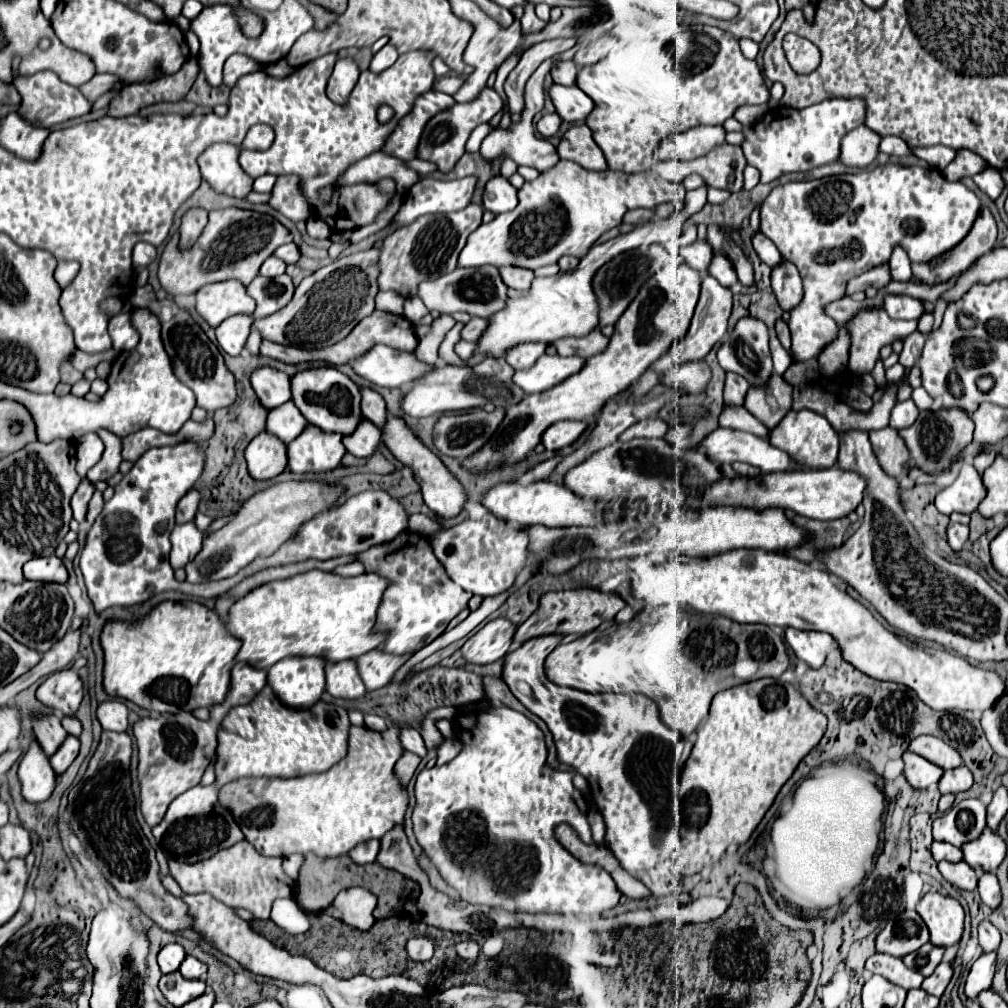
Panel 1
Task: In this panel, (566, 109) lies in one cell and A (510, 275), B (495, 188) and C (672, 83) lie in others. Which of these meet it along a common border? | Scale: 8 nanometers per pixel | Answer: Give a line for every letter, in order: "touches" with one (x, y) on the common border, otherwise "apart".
A: apart
B: apart
C: touches (589, 97)

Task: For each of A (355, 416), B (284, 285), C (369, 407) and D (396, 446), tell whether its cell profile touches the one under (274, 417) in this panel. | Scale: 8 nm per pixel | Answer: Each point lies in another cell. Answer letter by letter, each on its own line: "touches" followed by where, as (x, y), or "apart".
A: touches (299, 410)
B: apart
C: apart
D: apart

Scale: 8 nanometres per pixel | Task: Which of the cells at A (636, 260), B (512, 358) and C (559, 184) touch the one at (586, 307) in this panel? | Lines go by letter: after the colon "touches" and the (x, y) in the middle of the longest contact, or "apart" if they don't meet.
A: touches (592, 287)
B: touches (524, 343)
C: touches (588, 251)

